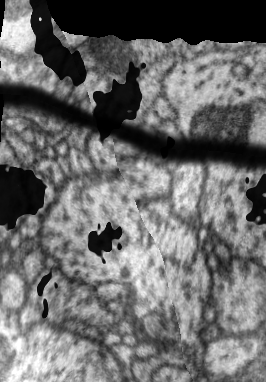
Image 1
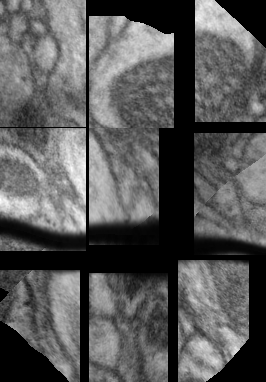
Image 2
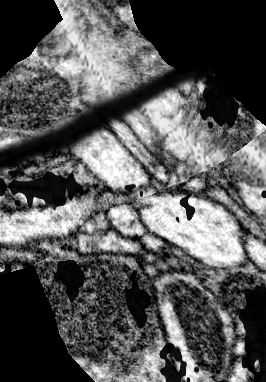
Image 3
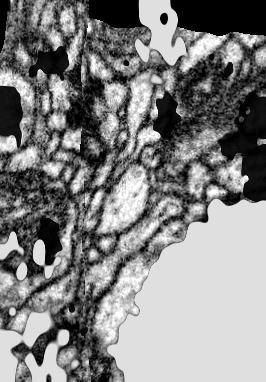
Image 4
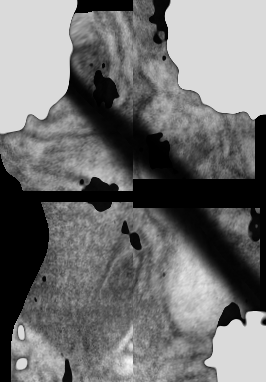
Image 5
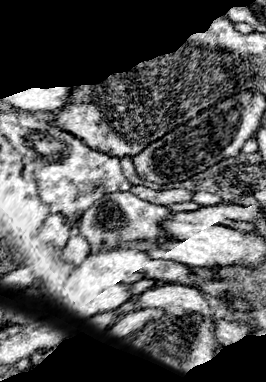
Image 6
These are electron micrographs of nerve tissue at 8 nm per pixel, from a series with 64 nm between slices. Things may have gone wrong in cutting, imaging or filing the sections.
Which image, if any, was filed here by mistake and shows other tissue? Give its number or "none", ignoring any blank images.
1

